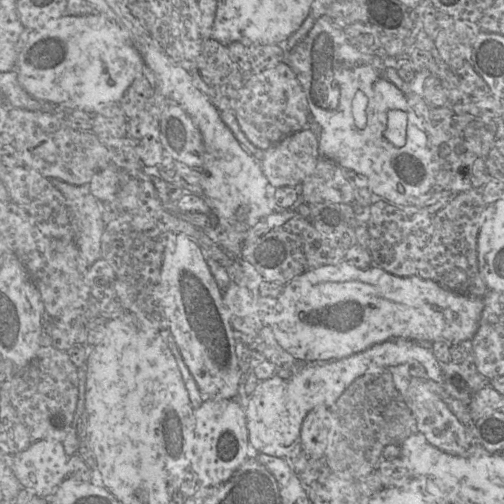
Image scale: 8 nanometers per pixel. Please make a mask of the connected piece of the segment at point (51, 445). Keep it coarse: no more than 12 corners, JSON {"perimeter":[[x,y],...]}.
{"perimeter":[[39,440],[13,456],[21,485],[50,498],[67,477],[62,442]]}

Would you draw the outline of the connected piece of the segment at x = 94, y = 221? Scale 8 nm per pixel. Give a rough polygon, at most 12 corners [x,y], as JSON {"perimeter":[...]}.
{"perimeter":[[50,179],[75,215],[74,241],[88,266],[101,259],[102,205],[88,185]]}

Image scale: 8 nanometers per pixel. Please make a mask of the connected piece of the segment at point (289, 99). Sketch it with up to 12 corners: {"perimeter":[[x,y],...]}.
{"perimeter":[[284,61],[246,77],[234,114],[264,151],[308,129]]}

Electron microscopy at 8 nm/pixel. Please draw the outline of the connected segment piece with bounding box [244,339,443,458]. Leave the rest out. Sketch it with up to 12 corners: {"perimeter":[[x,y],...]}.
{"perimeter":[[391,339],[328,364],[298,363],[244,397],[251,451],[285,458],[308,412],[369,371],[417,360],[432,343]]}

